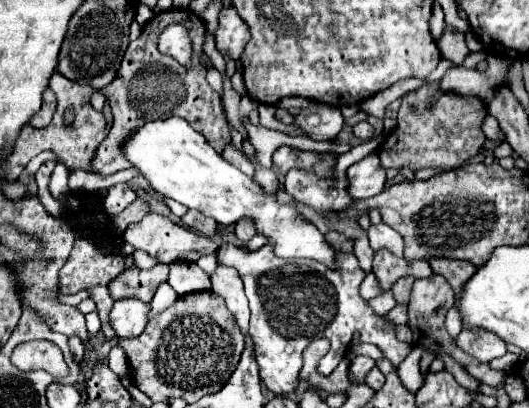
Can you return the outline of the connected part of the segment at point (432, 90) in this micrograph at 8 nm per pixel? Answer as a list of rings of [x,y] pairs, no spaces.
[[[425,83],[423,87],[403,95],[403,103],[397,117],[397,127],[385,137],[385,145],[377,155],[385,169],[409,167],[411,171],[433,167],[441,171],[457,169],[471,157],[475,157],[485,143],[481,121],[487,115],[485,101],[477,97],[461,97],[439,89],[439,83]]]

